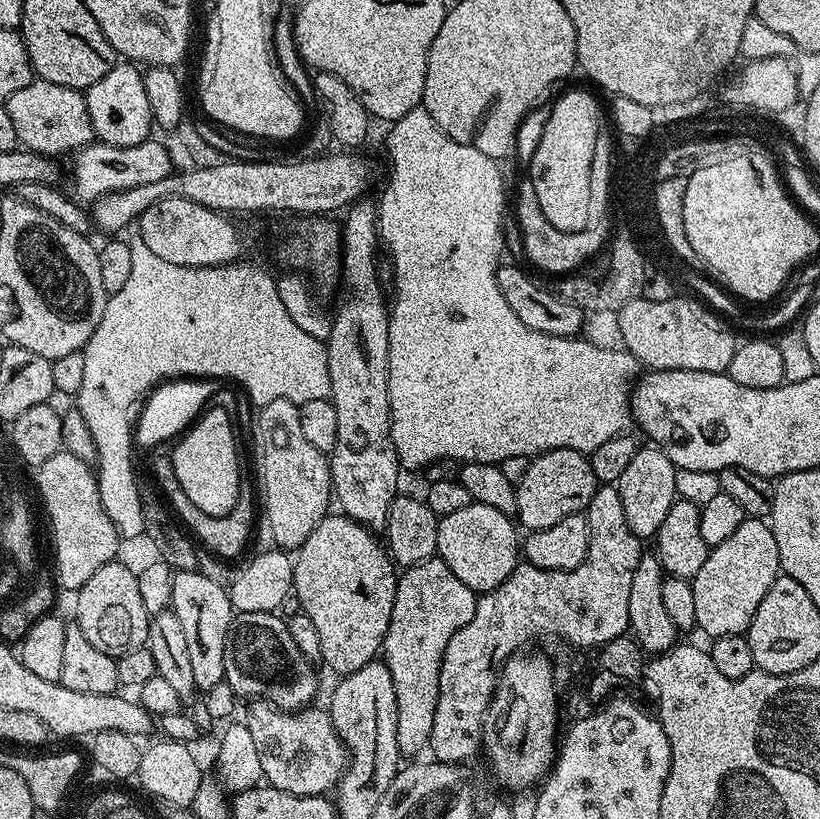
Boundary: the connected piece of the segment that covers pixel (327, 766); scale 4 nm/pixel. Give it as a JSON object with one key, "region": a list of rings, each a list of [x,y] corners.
{"region":[[[252,702],[247,706],[246,723],[258,750],[258,759],[262,761],[263,779],[271,787],[299,796],[323,796],[335,789],[348,763],[348,753],[323,707],[284,712],[267,702]]]}

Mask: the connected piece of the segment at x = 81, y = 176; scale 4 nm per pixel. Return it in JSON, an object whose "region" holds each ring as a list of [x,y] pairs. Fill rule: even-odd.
{"region":[[[149,138],[138,146],[114,146],[103,142],[93,142],[79,149],[71,157],[72,188],[70,192],[77,201],[95,202],[111,192],[130,190],[166,178],[174,172],[167,150],[159,139]]]}

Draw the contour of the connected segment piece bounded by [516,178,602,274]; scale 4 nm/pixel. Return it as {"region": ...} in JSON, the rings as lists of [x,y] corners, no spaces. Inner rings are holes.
{"region":[[[527,178],[521,179],[520,189],[516,192],[516,224],[520,227],[520,244],[524,247],[524,256],[536,268],[541,268],[544,272],[564,272],[560,274],[572,274],[577,271],[579,264],[584,264],[592,255],[599,253],[602,228],[593,226],[583,228],[577,232],[563,232],[550,222],[546,222],[546,214],[542,214],[542,206],[538,206],[538,194],[534,194],[534,182]]]}

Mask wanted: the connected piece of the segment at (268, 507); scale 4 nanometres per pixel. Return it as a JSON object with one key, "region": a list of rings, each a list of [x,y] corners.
{"region":[[[275,400],[269,404],[263,405],[259,409],[260,412],[256,416],[256,456],[260,459],[260,472],[264,475],[264,504],[262,500],[262,516],[268,519],[268,532],[272,535],[272,540],[277,549],[280,550],[299,550],[302,546],[302,542],[306,542],[306,538],[310,538],[310,530],[314,530],[314,526],[318,526],[318,522],[322,522],[324,517],[329,515],[331,505],[334,500],[334,489],[332,486],[332,465],[329,457],[323,452],[319,452],[316,447],[311,444],[304,436],[302,431],[302,418],[300,417],[300,409],[294,402],[289,400]]]}

